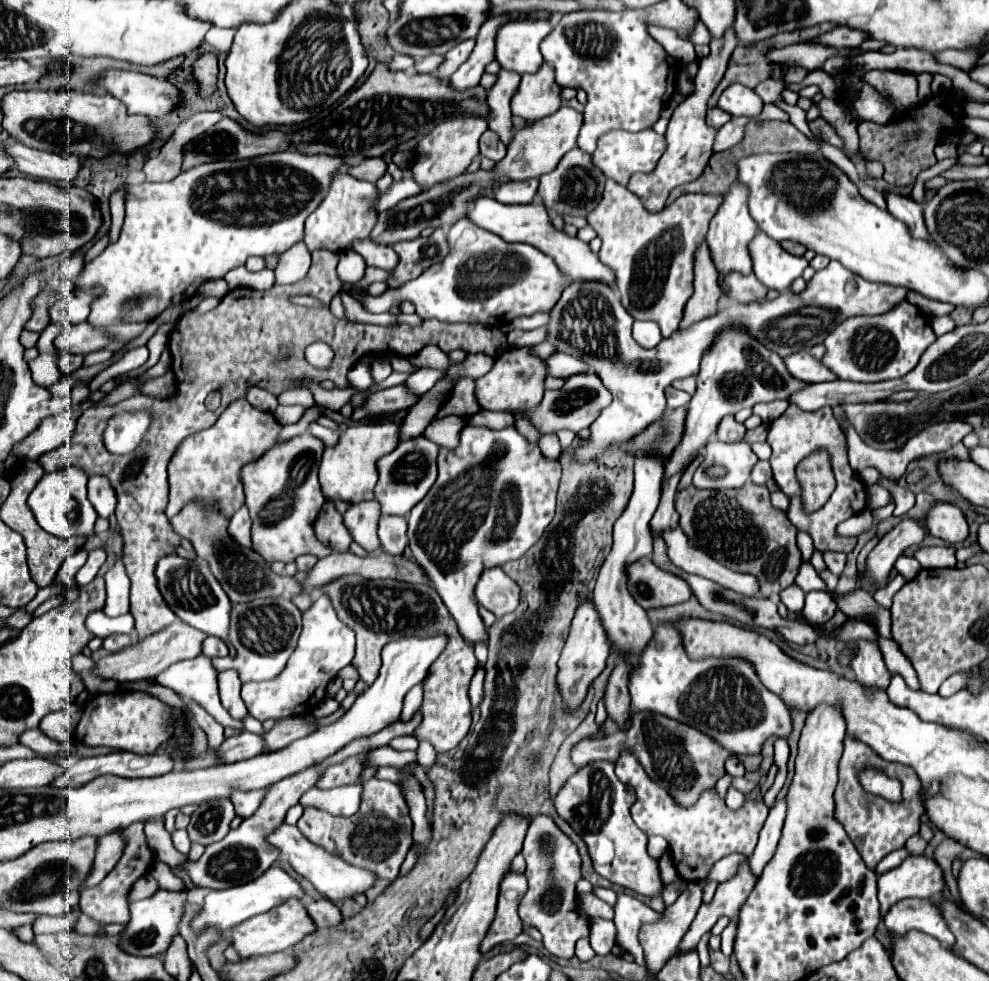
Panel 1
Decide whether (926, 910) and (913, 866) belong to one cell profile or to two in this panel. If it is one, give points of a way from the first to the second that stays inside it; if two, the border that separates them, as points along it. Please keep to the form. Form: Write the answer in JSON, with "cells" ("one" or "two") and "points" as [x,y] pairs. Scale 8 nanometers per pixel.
{"cells":"two","points":[[883,916],[888,912],[888,909],[891,909],[892,905],[895,905],[898,901],[907,898],[936,899]]}

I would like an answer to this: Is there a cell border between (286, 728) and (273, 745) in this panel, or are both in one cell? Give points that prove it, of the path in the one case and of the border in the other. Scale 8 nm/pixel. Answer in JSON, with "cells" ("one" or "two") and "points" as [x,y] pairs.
{"cells":"one","points":[[276,734]]}

